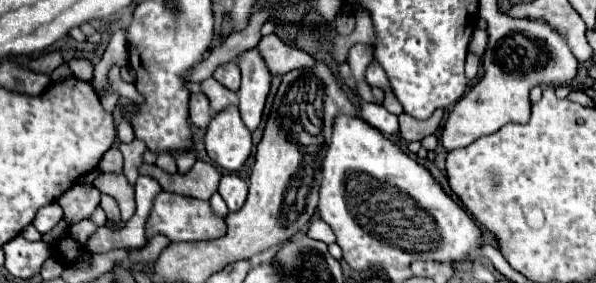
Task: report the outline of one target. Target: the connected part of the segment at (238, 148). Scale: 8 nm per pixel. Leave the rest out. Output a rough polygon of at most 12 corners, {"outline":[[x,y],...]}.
{"outline":[[237,106],[213,116],[209,158],[239,170],[251,154],[251,132]]}

